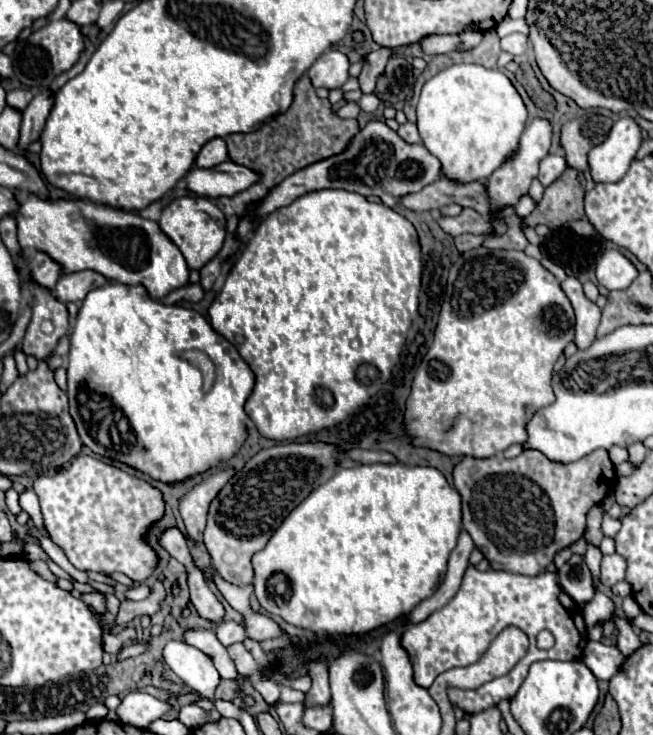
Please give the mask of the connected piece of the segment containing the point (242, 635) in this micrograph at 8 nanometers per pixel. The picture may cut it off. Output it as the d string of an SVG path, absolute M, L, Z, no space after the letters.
M226 620L224 624L220 624L216 628L216 636L224 646L230 646L230 644L236 644L236 642L244 642L246 640L246 630L244 630L242 622Z

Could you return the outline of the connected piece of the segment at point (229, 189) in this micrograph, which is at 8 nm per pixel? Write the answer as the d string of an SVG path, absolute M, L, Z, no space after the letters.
M228 160L214 168L190 168L186 174L186 188L204 198L220 198L238 194L252 186L256 180L256 172Z

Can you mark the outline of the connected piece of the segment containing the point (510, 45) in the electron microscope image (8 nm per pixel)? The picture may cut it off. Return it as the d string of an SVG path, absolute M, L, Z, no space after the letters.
M510 34L506 38L502 38L502 50L510 52L514 56L522 54L528 46L528 36L526 34Z

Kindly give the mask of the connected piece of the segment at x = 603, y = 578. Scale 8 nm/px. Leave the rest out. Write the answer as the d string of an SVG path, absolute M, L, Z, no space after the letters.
M612 554L612 556L602 558L600 582L604 586L614 586L616 582L624 580L624 572L626 572L626 560L620 554Z

